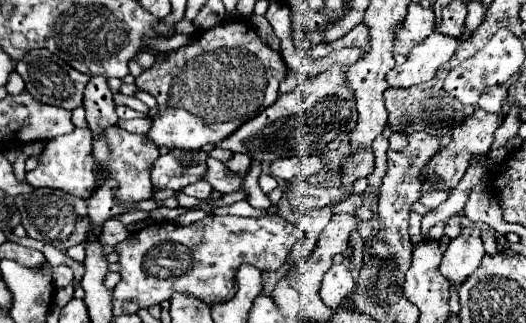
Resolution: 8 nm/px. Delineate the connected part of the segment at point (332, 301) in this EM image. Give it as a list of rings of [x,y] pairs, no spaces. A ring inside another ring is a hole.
[[[338,263],[326,271],[320,287],[320,297],[326,307],[336,307],[344,297],[348,297],[354,291],[354,287],[356,281],[348,263]]]

